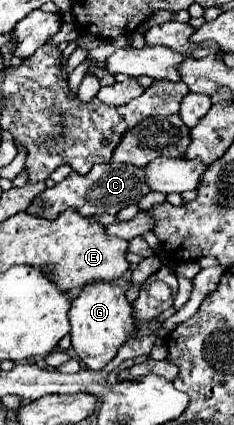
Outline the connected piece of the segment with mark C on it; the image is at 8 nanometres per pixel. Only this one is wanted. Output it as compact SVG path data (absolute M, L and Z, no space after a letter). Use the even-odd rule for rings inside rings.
M97 164L85 176L71 172L63 182L45 188L45 192L41 192L41 196L37 196L37 200L33 200L33 204L29 204L25 212L31 216L41 216L45 220L55 220L67 208L77 210L81 216L115 214L129 204L137 204L137 200L147 192L149 188L143 180L143 168L135 168L129 164Z

